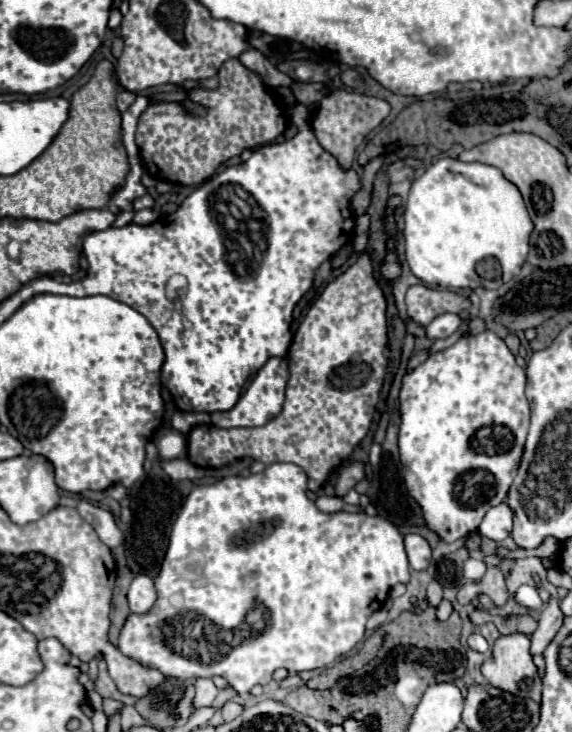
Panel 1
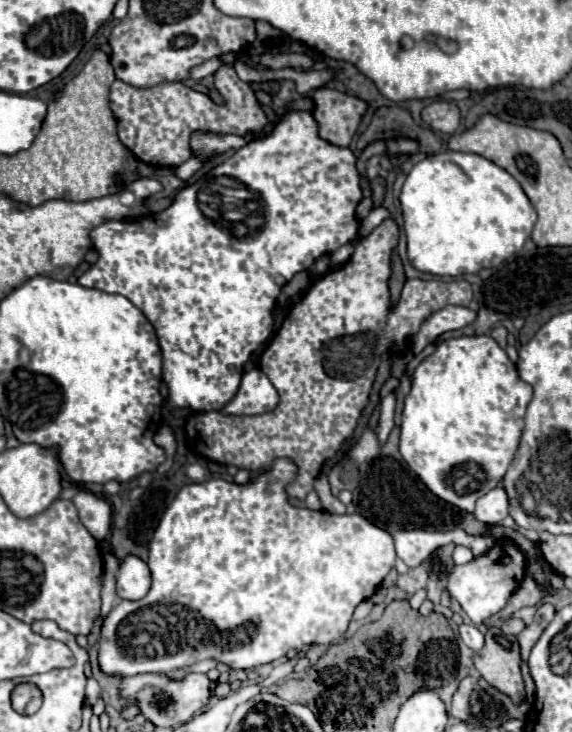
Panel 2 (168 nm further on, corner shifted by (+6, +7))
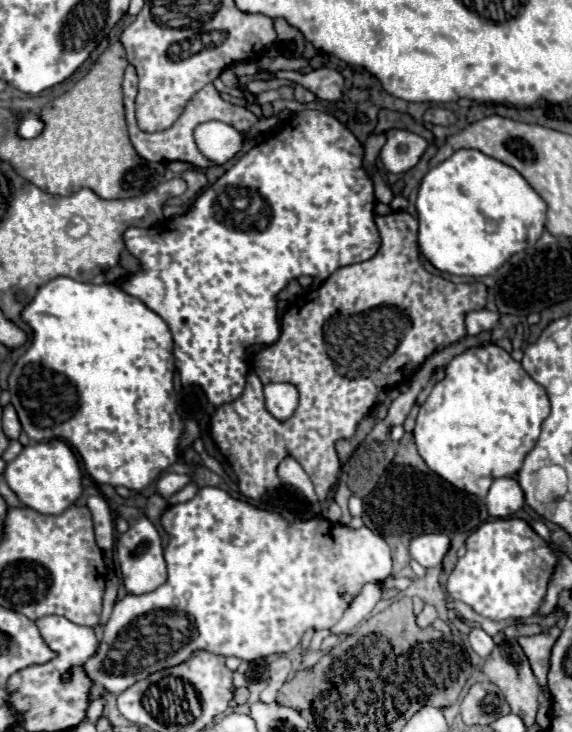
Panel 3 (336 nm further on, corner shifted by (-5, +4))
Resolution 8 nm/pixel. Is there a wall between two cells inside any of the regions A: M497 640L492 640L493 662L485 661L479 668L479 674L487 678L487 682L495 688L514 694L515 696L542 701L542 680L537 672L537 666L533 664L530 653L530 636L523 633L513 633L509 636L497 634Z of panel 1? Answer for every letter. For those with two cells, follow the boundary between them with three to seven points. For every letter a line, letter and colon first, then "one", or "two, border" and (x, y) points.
A: one

